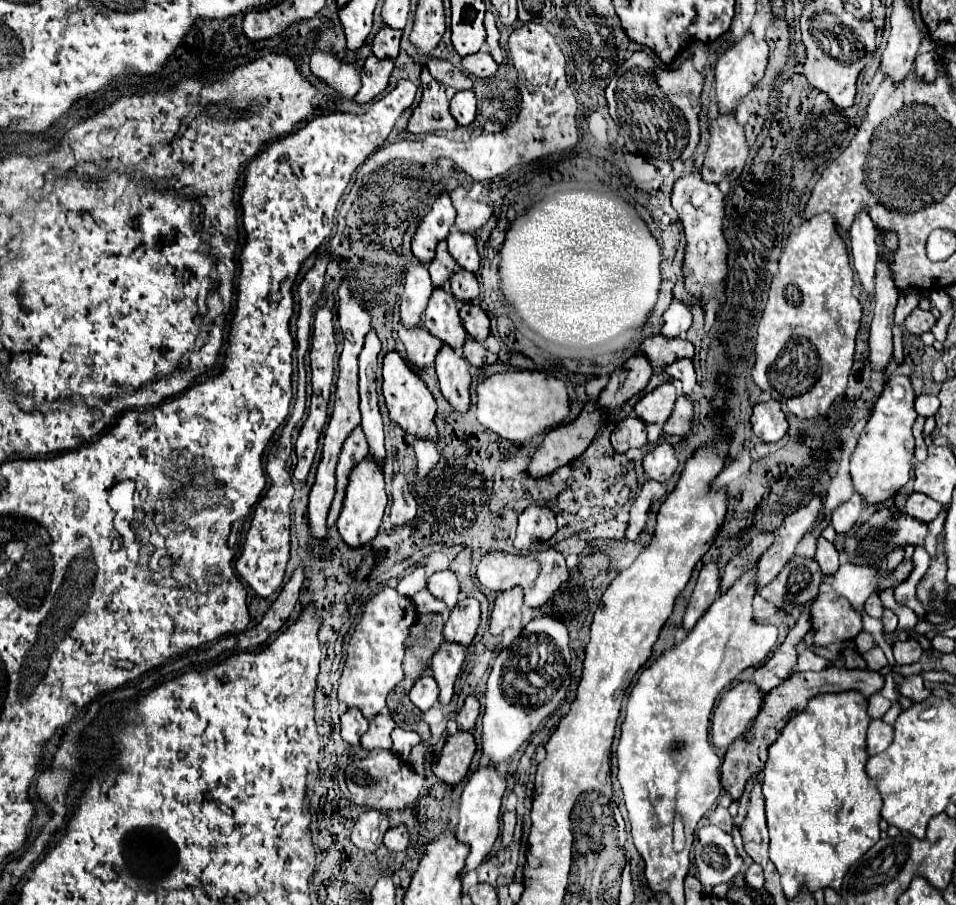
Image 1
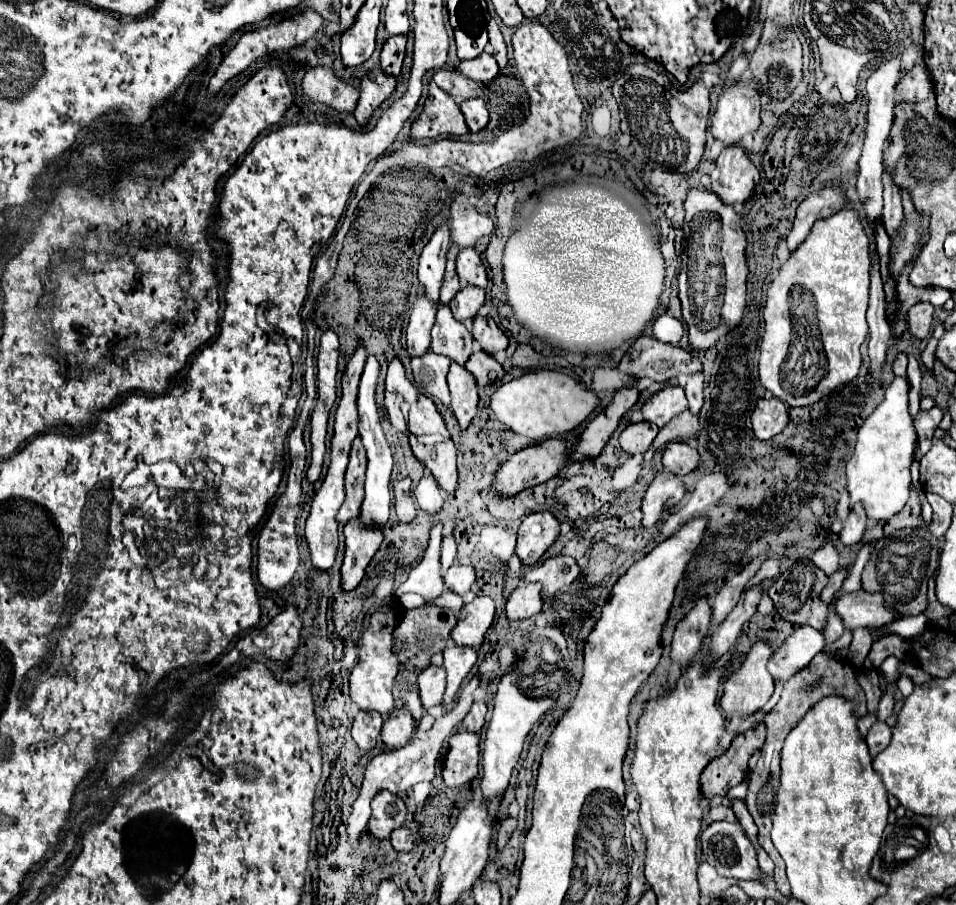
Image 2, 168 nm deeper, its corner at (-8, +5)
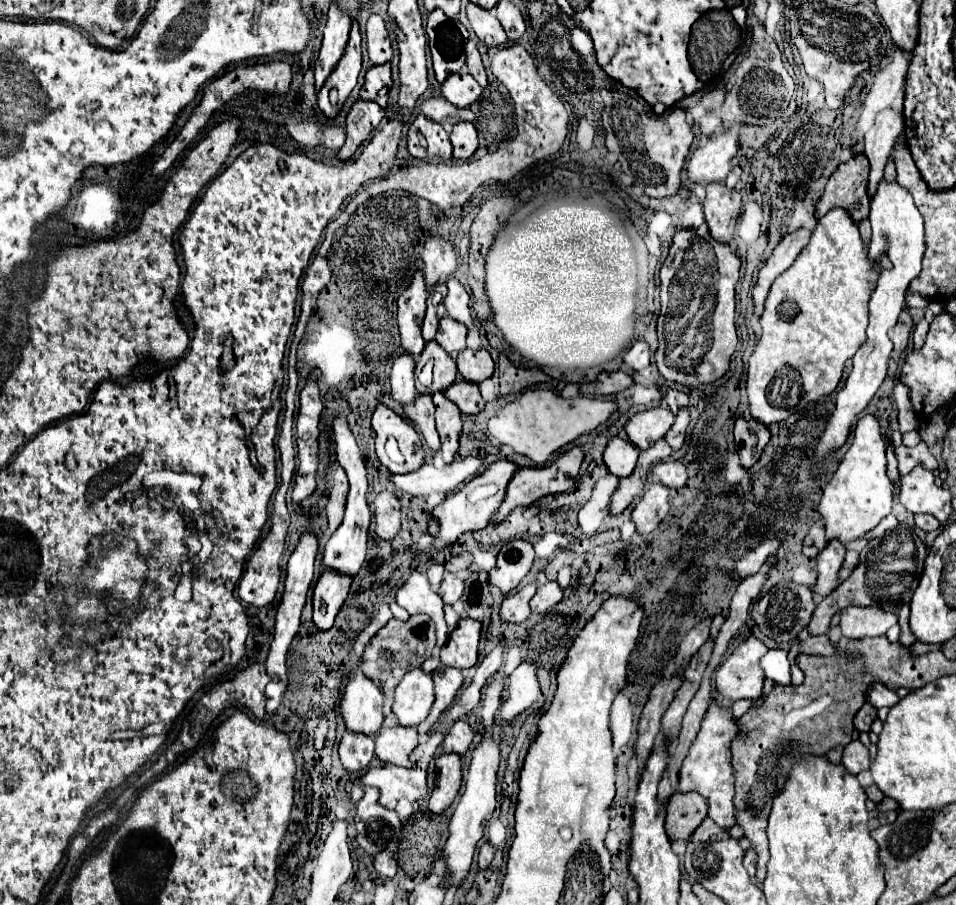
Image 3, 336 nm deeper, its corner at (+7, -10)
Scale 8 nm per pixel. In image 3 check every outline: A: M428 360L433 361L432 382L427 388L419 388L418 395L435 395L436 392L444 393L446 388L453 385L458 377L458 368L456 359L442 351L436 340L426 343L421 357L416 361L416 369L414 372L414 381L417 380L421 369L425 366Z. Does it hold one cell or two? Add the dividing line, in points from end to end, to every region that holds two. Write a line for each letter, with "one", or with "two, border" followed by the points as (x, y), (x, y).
A: one

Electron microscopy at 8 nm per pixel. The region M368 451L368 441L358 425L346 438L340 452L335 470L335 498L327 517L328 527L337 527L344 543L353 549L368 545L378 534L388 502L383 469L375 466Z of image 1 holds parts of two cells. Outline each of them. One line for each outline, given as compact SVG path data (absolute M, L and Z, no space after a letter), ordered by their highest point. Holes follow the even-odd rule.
M358 425L350 436L346 438L346 441L344 441L342 451L339 455L338 465L335 470L335 498L334 501L332 501L331 509L328 511L328 527L335 527L343 508L351 472L355 469L356 465L359 465L368 457L368 451L368 441L364 432L361 430L361 426Z
M366 457L351 472L343 508L335 525L344 543L353 549L361 549L362 546L368 545L378 534L387 502L383 469L375 466L370 457Z

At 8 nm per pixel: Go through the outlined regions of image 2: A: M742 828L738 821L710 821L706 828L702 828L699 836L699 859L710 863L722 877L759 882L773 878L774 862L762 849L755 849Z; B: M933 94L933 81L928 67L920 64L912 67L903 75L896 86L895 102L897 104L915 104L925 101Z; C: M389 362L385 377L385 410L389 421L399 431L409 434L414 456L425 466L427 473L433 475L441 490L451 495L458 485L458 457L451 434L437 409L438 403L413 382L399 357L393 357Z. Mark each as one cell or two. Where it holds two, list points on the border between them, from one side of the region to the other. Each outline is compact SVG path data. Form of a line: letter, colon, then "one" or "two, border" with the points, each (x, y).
A: two, border (758, 851), (756, 853), (757, 865), (767, 878)
B: one
C: one

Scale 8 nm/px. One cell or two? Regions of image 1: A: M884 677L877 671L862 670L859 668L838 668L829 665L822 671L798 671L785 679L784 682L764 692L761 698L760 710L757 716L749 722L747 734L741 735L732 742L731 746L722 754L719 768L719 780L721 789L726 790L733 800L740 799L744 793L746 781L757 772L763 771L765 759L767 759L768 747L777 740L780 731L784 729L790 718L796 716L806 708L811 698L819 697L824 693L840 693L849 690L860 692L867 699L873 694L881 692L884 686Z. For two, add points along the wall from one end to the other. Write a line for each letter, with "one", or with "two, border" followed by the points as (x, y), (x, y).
A: one

